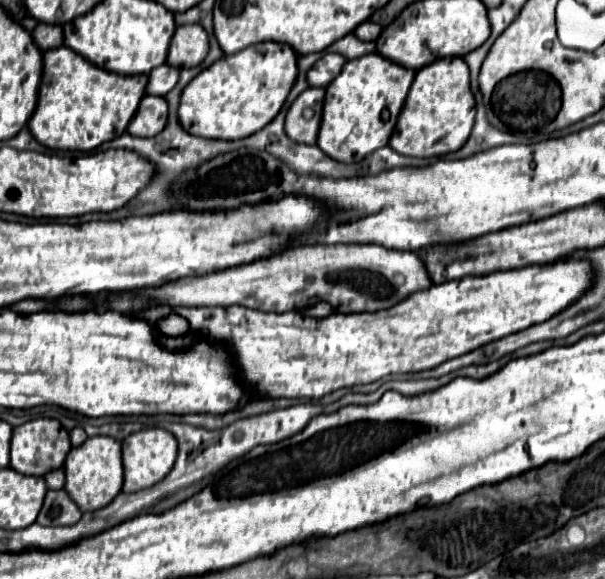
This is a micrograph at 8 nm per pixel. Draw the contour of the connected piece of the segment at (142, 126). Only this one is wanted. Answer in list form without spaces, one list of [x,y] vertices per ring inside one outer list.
[[[147,94],[145,100],[141,100],[141,108],[137,108],[137,116],[133,116],[133,120],[129,122],[127,134],[143,138],[155,136],[157,132],[161,132],[161,128],[165,128],[165,116],[167,116],[165,98]]]

